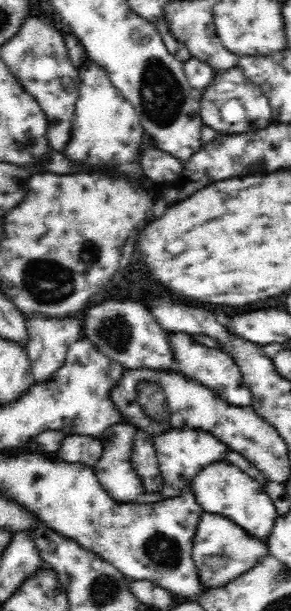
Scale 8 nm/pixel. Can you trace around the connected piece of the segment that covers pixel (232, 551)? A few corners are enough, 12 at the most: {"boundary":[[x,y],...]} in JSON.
{"boundary":[[204,512],[192,560],[207,590],[270,555],[235,522]]}

